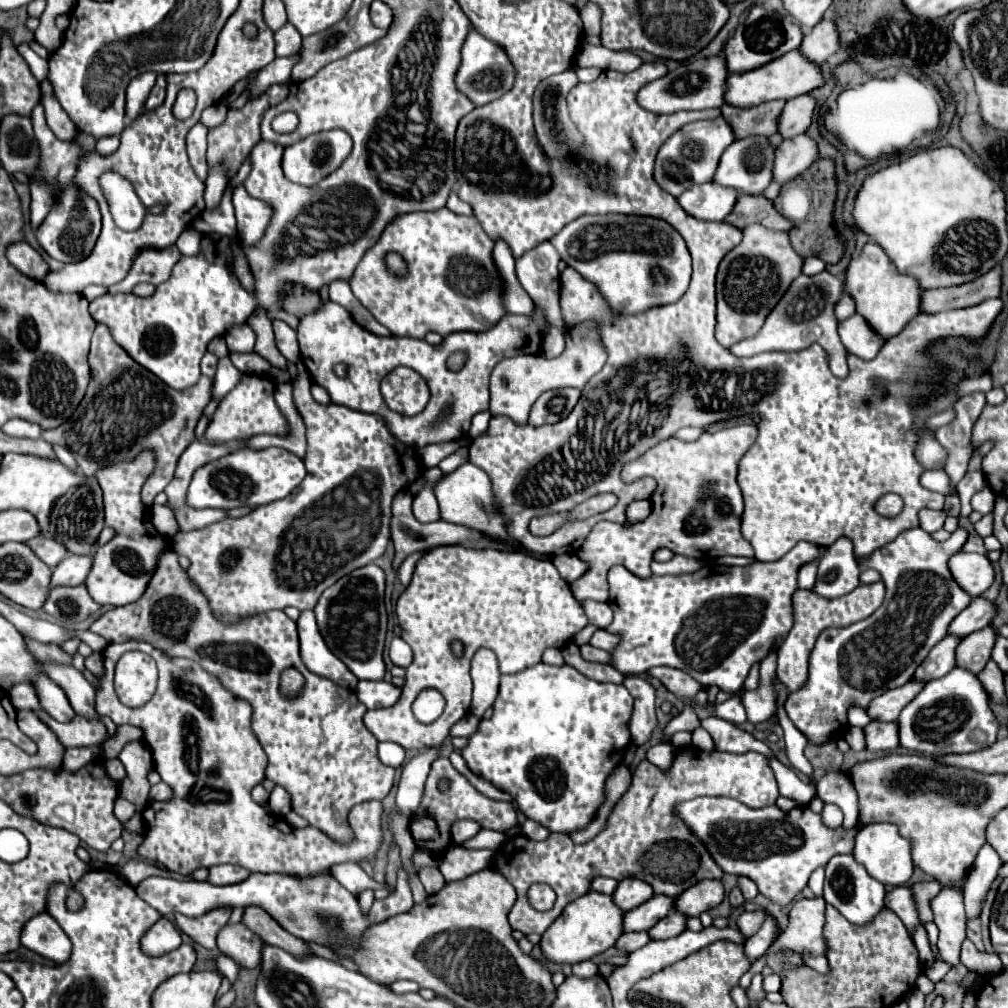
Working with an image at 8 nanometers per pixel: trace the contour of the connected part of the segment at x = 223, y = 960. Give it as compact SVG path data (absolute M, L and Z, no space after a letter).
M220 956L220 960L216 962L216 968L230 980L230 984L234 984L238 974L240 974L240 966L232 958L228 958L228 956Z

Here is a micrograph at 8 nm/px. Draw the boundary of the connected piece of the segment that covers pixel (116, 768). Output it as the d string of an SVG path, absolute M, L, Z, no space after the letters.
M118 758L106 760L106 762L104 762L104 768L106 768L106 772L108 772L114 780L122 780L122 778L126 776L126 770L124 770L124 766L122 766L122 762L120 762Z

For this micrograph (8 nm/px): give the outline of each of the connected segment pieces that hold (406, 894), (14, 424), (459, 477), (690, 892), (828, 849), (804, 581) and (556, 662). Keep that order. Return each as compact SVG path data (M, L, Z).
M400 870L400 880L396 882L396 888L394 888L394 894L390 894L388 898L384 900L376 900L370 908L368 914L362 914L360 910L360 904L358 904L358 898L348 892L344 886L340 886L330 874L314 874L314 876L286 876L286 874L250 874L248 880L240 882L240 884L232 884L232 886L212 886L210 882L176 882L176 880L170 880L170 878L158 878L158 876L152 876L152 878L146 878L136 890L140 890L140 898L142 900L162 900L162 908L168 908L168 900L178 900L178 886L196 886L196 906L204 906L204 904L212 904L212 908L216 906L230 906L230 908L236 908L236 906L262 906L284 930L288 930L290 934L306 940L306 942L314 942L314 944L320 944L320 946L328 946L328 940L340 942L346 942L346 946L358 946L358 938L362 938L362 934L378 924L378 922L384 922L386 918L394 916L394 914L402 914L402 912L408 912L414 902L412 902L412 892L410 892L410 886L408 886L408 876L404 870Z
M8 420L4 426L2 426L2 432L6 434L12 434L16 438L38 438L42 434L42 428L32 424L32 422L26 422L26 420Z
M472 462L462 464L452 474L444 474L444 478L436 484L436 498L438 498L438 506L440 506L440 520L460 524L460 526L472 528L472 530L482 534L480 540L466 540L466 542L460 542L458 546L464 546L464 548L494 548L494 550L516 548L516 550L520 550L520 552L524 552L532 558L548 560L548 556L544 556L544 554L536 554L536 552L526 550L524 546L520 546L520 542L516 542L508 534L508 530L506 530L508 528L508 518L502 514L502 510L498 510L498 504L496 504L494 492L492 492L492 482L486 476L486 472L480 470L478 466L474 466Z
M702 880L678 896L676 910L686 916L700 916L702 912L718 906L722 898L724 898L722 880Z
M724 796L680 802L674 808L674 814L704 842L714 862L726 874L750 878L764 896L782 906L792 902L818 866L826 866L836 854L848 854L854 848L854 836L858 832L858 828L826 828L822 816L814 814L808 806L798 806L790 812L784 812L778 806L754 810Z
M816 560L816 562L810 562L808 566L802 566L802 568L800 568L800 574L798 574L798 584L800 584L800 588L806 588L806 590L812 590L812 588L814 588L816 568L818 568L818 560Z
M548 648L544 652L544 656L542 656L542 662L550 664L550 666L564 666L566 664L564 658L562 658L562 654L560 654L560 650L556 650L556 648Z

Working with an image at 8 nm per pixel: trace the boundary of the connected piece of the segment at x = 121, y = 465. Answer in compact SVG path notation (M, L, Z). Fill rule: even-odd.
M142 450L138 458L130 462L114 462L110 466L104 466L96 474L100 488L104 492L106 524L112 530L116 530L116 536L108 544L96 550L94 566L86 580L86 588L90 596L102 606L124 606L136 602L144 594L150 578L154 576L158 558L168 548L172 548L172 540L160 534L152 526L152 510L144 506L140 498L142 486L146 478L154 472L154 466L156 466L154 450Z

